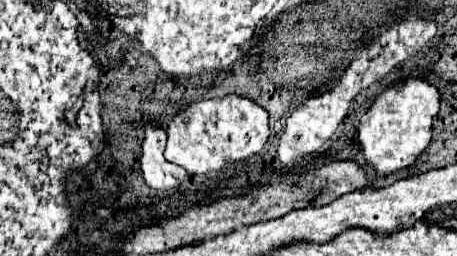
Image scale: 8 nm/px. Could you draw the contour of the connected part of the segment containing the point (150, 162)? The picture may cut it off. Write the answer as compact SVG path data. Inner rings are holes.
M147 126L145 142L143 142L143 156L141 156L141 170L143 170L143 178L147 186L153 190L173 190L176 187L174 183L180 186L184 178L188 177L183 167L168 162L163 156L165 142L167 142L165 130Z

